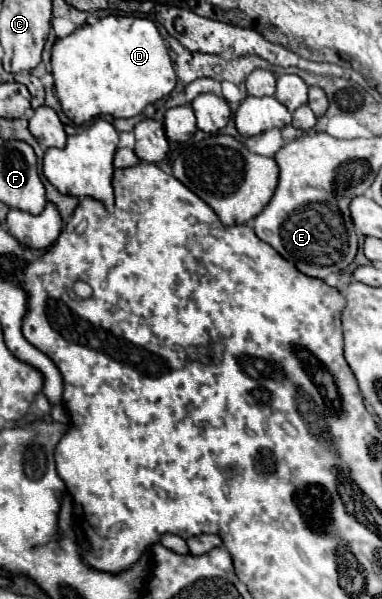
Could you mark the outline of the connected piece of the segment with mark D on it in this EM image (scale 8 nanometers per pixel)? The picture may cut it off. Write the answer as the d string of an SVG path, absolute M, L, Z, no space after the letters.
M106 16L56 40L52 76L62 110L74 124L84 124L102 114L132 118L148 104L168 96L176 86L174 66L156 24L134 16Z

